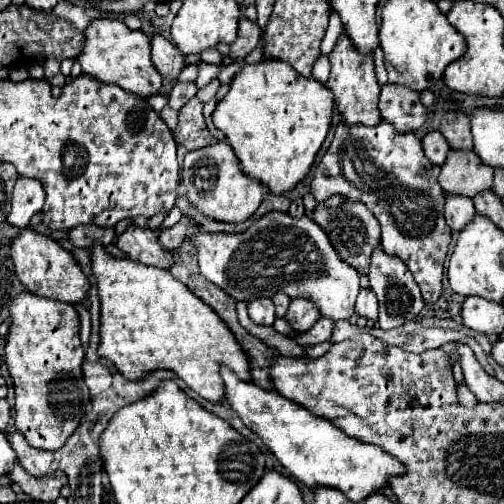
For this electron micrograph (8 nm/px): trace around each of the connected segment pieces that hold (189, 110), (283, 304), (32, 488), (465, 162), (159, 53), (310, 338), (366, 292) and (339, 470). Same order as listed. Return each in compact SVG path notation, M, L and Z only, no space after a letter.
M192 97L178 113L178 125L174 129L174 137L176 143L184 145L188 151L202 149L206 145L216 143L216 139L206 129L202 107L204 105L196 97Z
M276 293L272 297L272 301L276 305L276 317L284 317L284 313L286 313L286 309L290 305L290 297L286 297L286 293Z
M14 461L12 471L8 471L8 477L20 485L20 489L30 495L36 501L46 501L46 503L54 503L58 499L60 489L68 483L66 473L50 473L50 475L42 475L42 477L34 477L30 475L26 469L22 469L20 461Z
M450 151L446 165L442 165L438 183L448 195L462 195L474 199L478 193L488 191L492 187L494 169L482 165L474 151Z
M160 35L152 37L152 61L160 75L170 81L176 81L180 71L186 67L186 55Z
M320 317L312 329L304 331L304 333L298 333L294 337L294 341L298 341L300 347L312 347L312 345L318 345L318 343L324 343L330 339L330 333L332 333L332 327L334 323L328 319L328 317Z
M362 289L358 293L354 313L358 317L366 317L370 321L376 321L378 319L378 299L376 299L376 295L370 289Z
M224 367L222 379L226 383L226 401L240 415L244 425L252 429L274 457L292 473L292 477L308 489L332 487L342 491L350 501L358 503L388 487L392 477L406 473L404 465L396 457L384 453L376 445L348 437L330 421L312 415L308 409L302 409L302 405L296 405L280 393L264 391L254 383L244 383L234 371Z

